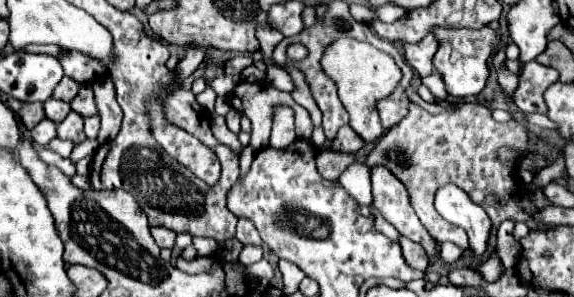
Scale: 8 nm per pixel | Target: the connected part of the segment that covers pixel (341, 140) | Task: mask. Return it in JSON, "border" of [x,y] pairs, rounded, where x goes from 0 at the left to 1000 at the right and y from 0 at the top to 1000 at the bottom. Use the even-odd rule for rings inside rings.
{"border":[[[598,424],[591,444],[587,444],[587,458],[584,458],[584,471],[577,478],[577,498],[584,505],[584,512],[622,512],[625,498],[632,492],[632,471],[618,451],[615,458],[615,438],[608,431],[608,424]]]}

